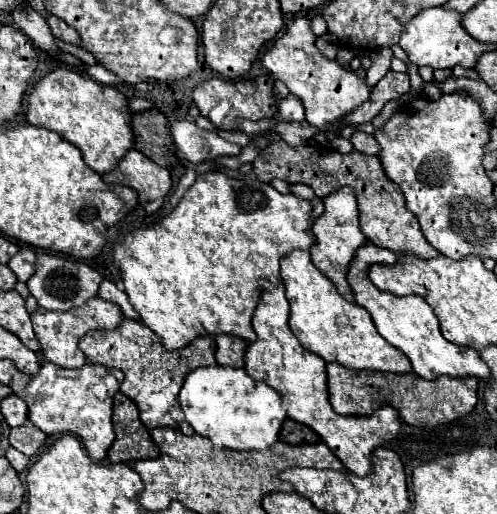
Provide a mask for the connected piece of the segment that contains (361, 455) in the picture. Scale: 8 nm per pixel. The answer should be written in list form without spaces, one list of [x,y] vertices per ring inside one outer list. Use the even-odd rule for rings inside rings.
[[[268,280],[262,282],[264,294],[260,304],[256,306],[252,326],[256,332],[255,342],[248,344],[245,353],[244,370],[260,382],[266,382],[276,392],[280,392],[288,418],[310,426],[324,444],[334,452],[336,458],[344,464],[344,468],[356,476],[366,476],[372,472],[372,452],[380,446],[386,446],[400,434],[400,416],[392,406],[382,406],[372,416],[340,416],[332,410],[328,402],[326,388],[326,362],[314,352],[306,350],[296,336],[288,328],[290,306],[284,294],[282,284],[272,284]]]

